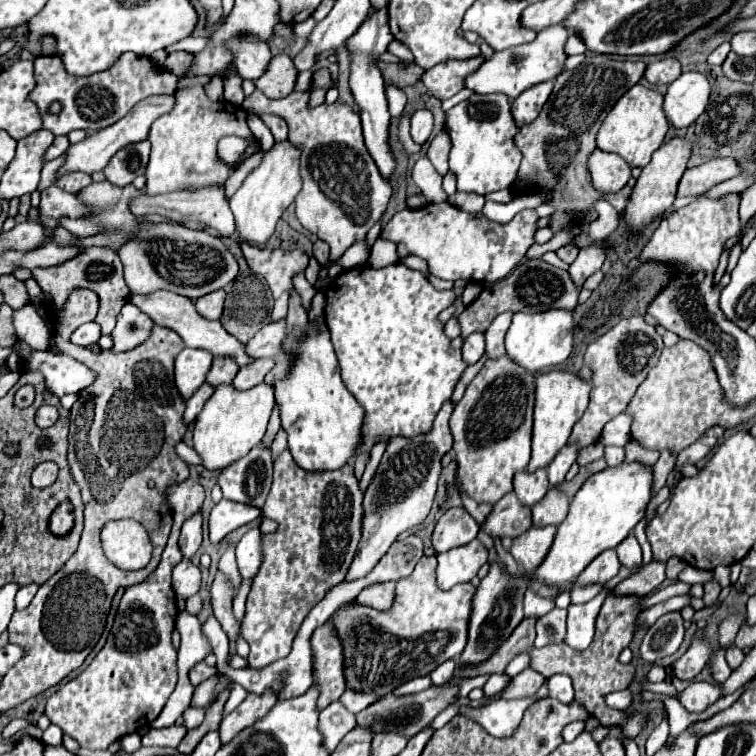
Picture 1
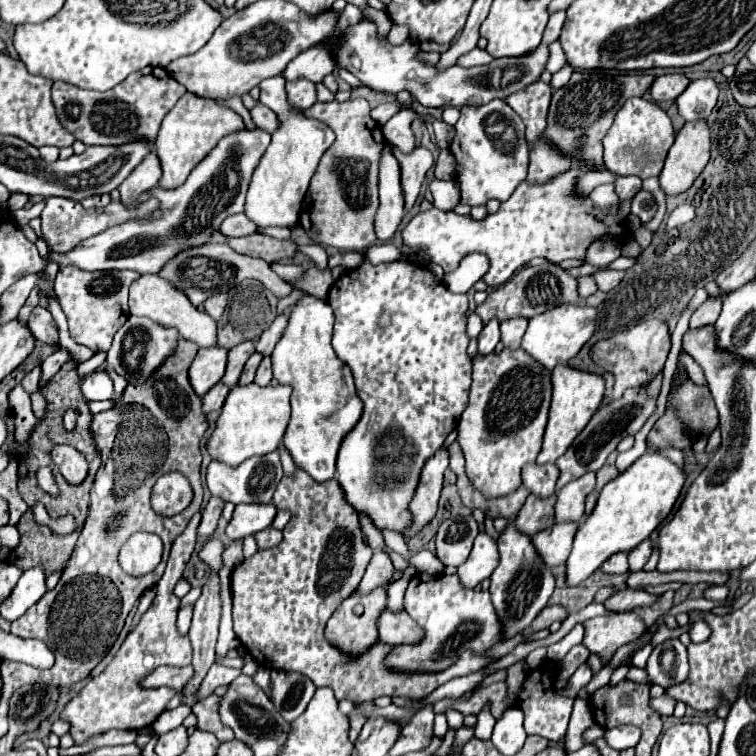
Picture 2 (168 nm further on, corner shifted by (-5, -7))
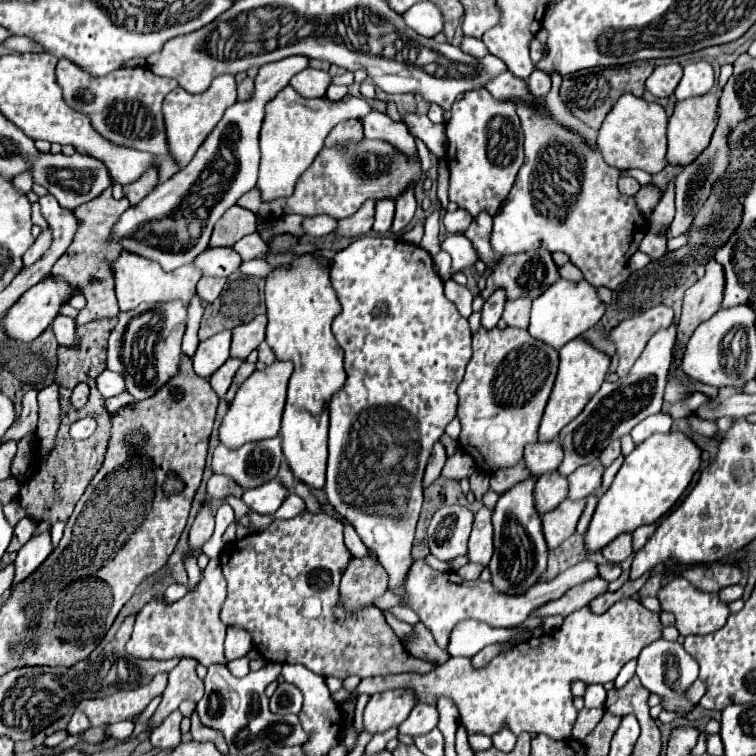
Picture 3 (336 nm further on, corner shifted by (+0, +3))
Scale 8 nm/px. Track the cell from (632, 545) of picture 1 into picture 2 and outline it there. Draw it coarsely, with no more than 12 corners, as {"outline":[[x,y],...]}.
{"outline":[[644,540],[628,554],[630,572],[640,572],[652,552],[650,540]]}

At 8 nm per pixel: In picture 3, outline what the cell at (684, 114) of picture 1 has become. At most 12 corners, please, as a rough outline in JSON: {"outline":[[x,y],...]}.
{"outline":[[705,60],[689,62],[675,98],[703,96],[715,84]]}

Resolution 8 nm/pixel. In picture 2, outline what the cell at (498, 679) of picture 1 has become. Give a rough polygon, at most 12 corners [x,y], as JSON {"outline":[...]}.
{"outline":[[490,708],[478,714],[474,736],[488,740],[496,720]]}

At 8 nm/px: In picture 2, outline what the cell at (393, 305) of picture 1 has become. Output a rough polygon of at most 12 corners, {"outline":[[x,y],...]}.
{"outline":[[410,260],[328,292],[364,412],[336,480],[400,532],[468,406],[466,294]]}

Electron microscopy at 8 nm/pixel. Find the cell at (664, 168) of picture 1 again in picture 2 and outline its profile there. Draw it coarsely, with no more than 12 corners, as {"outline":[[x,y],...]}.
{"outline":[[706,120],[686,122],[658,176],[686,192],[710,158]]}

